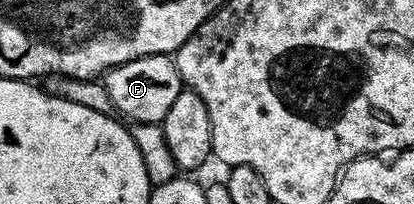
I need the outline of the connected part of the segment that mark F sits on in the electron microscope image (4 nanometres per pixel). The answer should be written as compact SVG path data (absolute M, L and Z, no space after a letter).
M149 55L136 61L128 61L119 67L111 67L104 76L104 86L111 108L131 124L161 124L168 109L172 109L172 101L176 101L176 97L184 89L182 78L178 76L170 55Z

